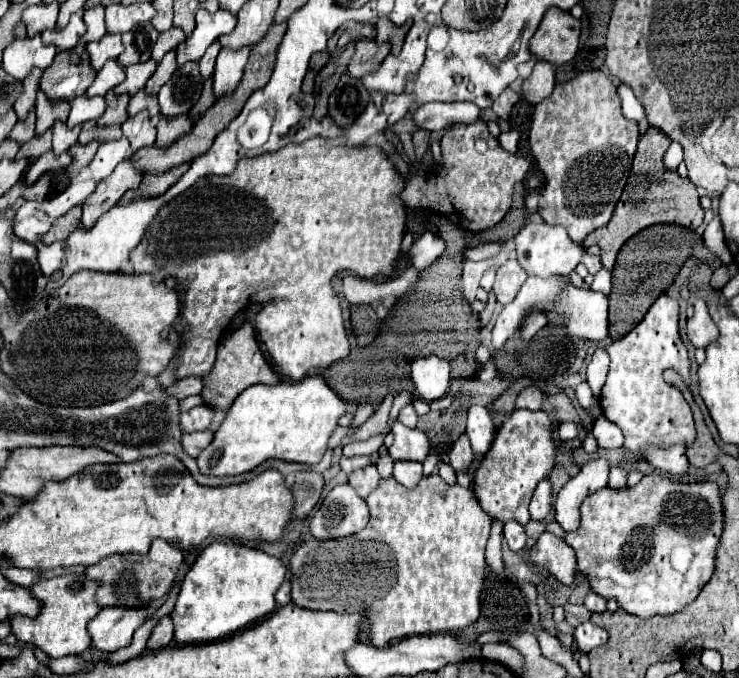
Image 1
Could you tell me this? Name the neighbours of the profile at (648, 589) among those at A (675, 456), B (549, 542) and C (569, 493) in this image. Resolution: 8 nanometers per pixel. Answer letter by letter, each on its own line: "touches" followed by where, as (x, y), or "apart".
A: touches (667, 476)
B: touches (574, 555)
C: touches (580, 506)

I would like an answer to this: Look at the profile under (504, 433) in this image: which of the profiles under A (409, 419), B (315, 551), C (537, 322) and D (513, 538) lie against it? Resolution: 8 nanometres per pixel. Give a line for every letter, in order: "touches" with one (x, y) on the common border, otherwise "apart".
A: apart
B: touches (480, 504)
C: apart
D: touches (515, 522)

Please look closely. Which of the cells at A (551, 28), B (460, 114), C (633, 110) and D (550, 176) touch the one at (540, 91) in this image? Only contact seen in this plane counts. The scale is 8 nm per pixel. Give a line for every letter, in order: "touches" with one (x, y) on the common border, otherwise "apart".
A: touches (547, 62)
B: apart
C: apart
D: touches (547, 96)

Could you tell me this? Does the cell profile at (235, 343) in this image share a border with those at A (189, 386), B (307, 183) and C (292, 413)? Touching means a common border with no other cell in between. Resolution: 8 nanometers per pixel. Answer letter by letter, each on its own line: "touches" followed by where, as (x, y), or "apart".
A: touches (202, 386)
B: touches (256, 339)
C: touches (250, 386)

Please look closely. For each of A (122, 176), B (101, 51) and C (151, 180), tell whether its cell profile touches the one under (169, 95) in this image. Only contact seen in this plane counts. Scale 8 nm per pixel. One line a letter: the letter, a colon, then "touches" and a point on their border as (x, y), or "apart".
A: apart
B: apart
C: apart

